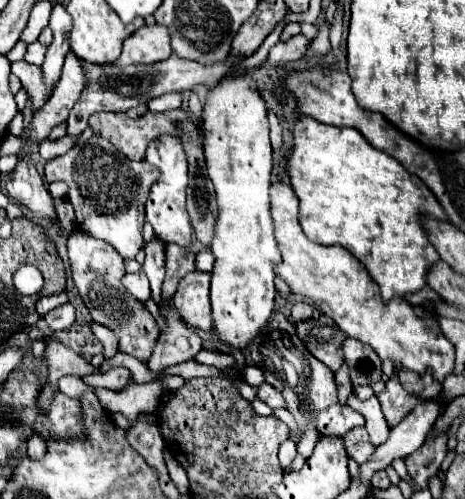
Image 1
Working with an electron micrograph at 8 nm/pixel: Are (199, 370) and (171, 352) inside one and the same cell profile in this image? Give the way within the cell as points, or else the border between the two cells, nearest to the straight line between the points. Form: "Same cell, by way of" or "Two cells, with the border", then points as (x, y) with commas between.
Two cells, with the border (161, 375), (161, 372), (164, 369), (168, 368), (170, 365), (178, 365), (182, 361), (189, 361), (195, 359)

